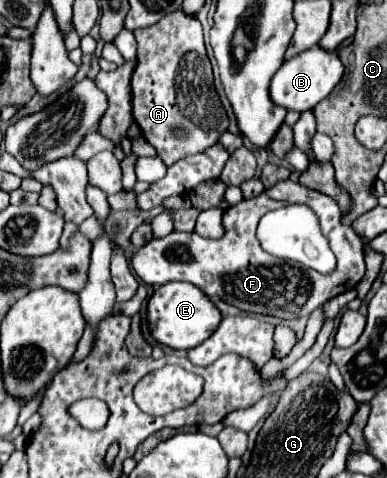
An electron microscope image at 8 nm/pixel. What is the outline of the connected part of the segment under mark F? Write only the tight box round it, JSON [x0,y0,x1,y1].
[132,179,362,319]

